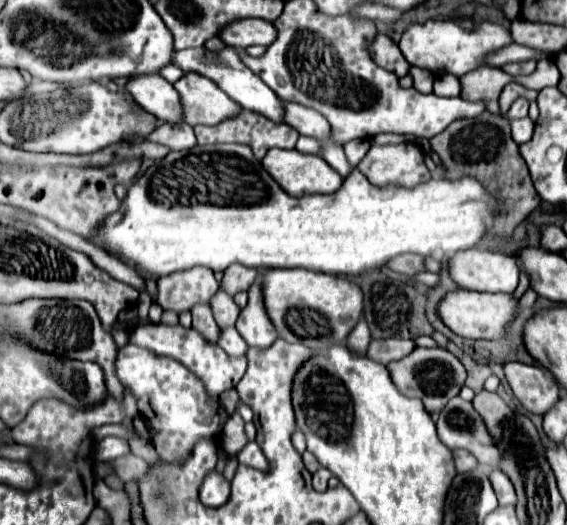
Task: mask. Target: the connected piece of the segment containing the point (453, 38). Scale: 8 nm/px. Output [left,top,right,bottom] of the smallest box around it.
[398,20,512,76]

